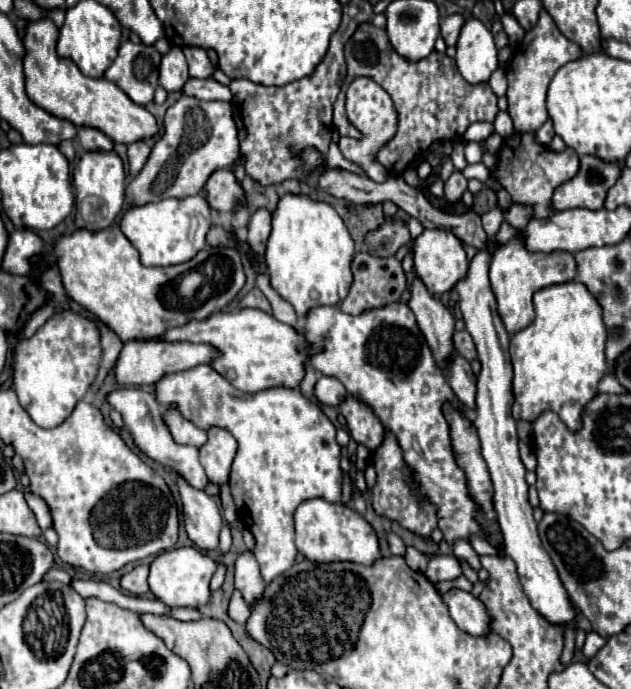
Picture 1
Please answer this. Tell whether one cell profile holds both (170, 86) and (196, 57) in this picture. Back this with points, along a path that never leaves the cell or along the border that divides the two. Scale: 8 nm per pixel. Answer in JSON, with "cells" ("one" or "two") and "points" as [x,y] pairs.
{"cells":"two","points":[[183,49],[184,57],[187,59],[190,78]]}

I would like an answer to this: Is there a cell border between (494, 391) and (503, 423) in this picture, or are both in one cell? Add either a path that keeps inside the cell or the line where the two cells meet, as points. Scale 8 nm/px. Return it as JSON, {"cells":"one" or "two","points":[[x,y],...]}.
{"cells":"one","points":[[498,407]]}

